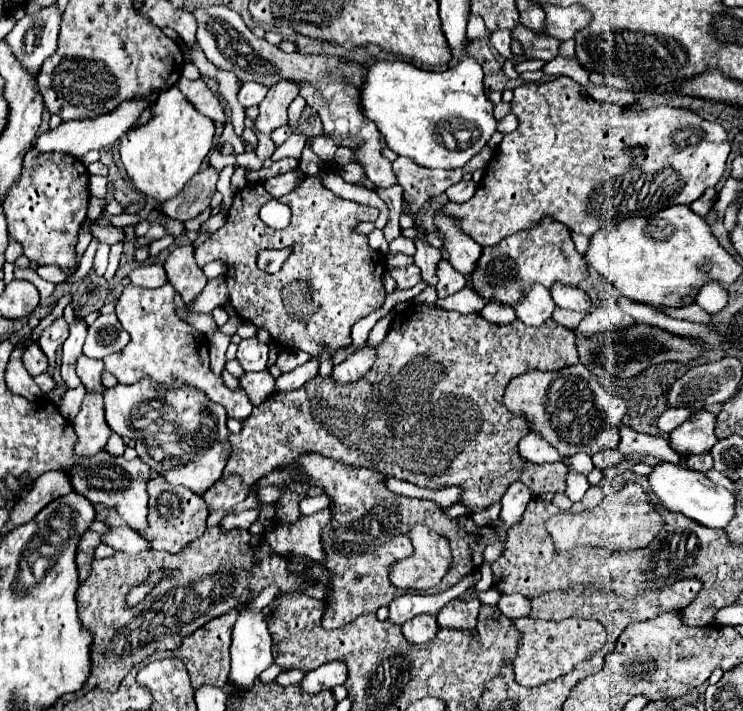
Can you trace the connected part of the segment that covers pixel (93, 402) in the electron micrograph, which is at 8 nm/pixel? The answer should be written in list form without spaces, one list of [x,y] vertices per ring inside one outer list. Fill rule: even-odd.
[[[91,393],[85,395],[83,407],[73,421],[73,427],[75,427],[75,435],[77,435],[73,453],[77,457],[97,455],[105,447],[105,443],[113,431],[105,421],[103,395],[91,395]]]

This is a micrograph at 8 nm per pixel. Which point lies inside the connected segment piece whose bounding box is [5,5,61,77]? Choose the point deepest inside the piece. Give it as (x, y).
(33, 39)

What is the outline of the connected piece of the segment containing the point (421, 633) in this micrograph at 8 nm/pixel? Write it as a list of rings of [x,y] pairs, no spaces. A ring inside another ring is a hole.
[[[417,615],[415,619],[403,623],[403,637],[413,645],[431,641],[437,631],[439,631],[439,627],[437,627],[437,619],[433,615]]]

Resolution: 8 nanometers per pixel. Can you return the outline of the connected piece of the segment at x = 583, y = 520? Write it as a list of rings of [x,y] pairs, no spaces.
[[[604,478],[597,485],[590,486],[584,497],[569,510],[555,513],[545,523],[545,529],[555,539],[555,547],[605,547],[610,551],[617,551],[649,545],[649,541],[663,527],[663,519],[655,513],[655,507],[649,503],[647,493],[635,481],[625,483],[619,491],[613,493],[610,489],[610,482]]]

